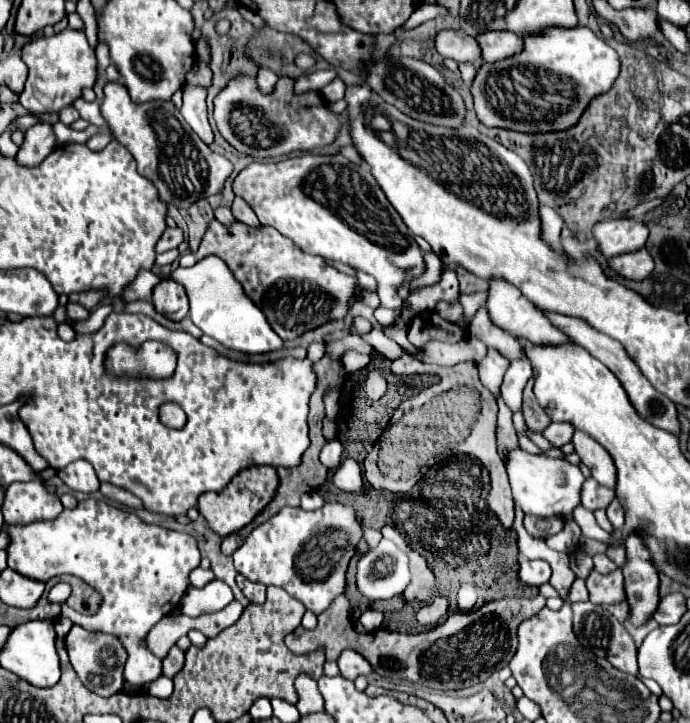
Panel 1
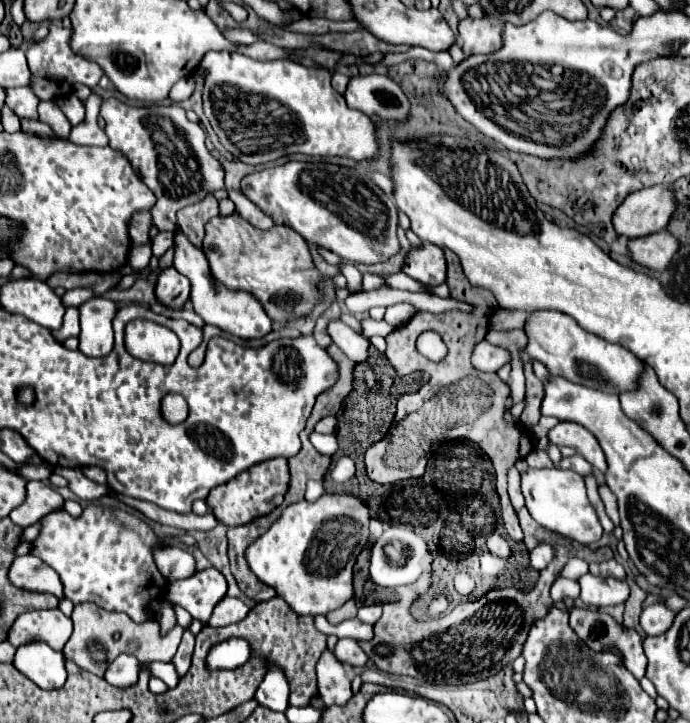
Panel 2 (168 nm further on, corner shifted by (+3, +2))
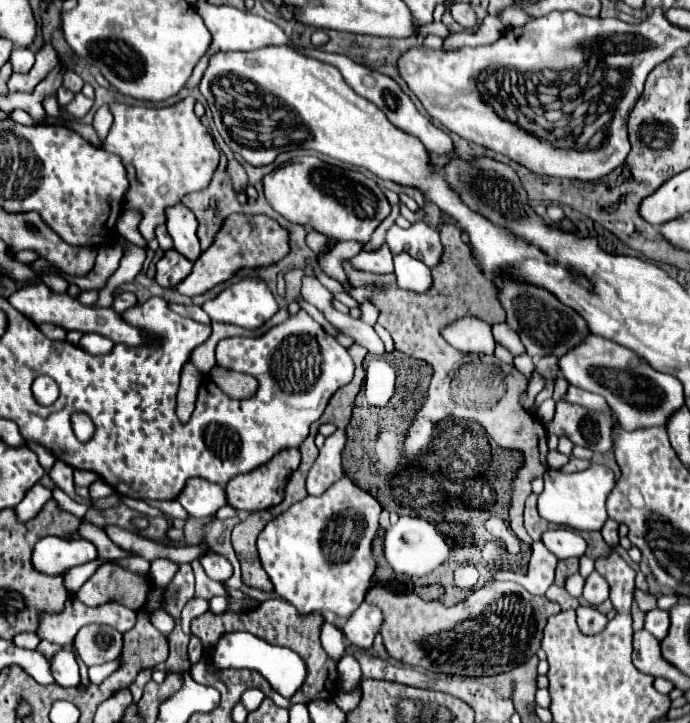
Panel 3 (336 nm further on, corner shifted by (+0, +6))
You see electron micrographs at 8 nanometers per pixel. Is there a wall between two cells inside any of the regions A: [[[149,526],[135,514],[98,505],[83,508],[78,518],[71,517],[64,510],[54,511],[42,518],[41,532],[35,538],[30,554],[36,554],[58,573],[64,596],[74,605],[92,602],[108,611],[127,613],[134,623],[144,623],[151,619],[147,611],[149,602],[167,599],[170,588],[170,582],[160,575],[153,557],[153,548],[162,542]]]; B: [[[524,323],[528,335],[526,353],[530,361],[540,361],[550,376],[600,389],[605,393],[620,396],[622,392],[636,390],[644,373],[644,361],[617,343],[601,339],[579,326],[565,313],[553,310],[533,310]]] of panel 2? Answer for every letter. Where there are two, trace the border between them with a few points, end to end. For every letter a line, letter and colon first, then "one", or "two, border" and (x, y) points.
A: one
B: one

